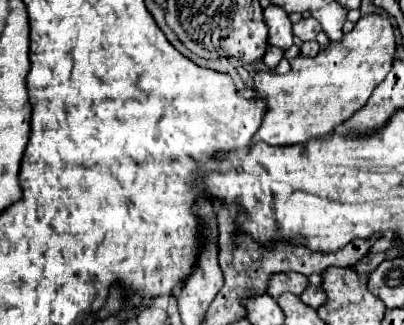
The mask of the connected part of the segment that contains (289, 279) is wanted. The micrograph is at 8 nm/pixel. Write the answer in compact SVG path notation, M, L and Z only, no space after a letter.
M274 274L272 282L268 284L268 292L272 298L280 298L284 292L300 296L308 288L308 284L308 278L300 274Z

